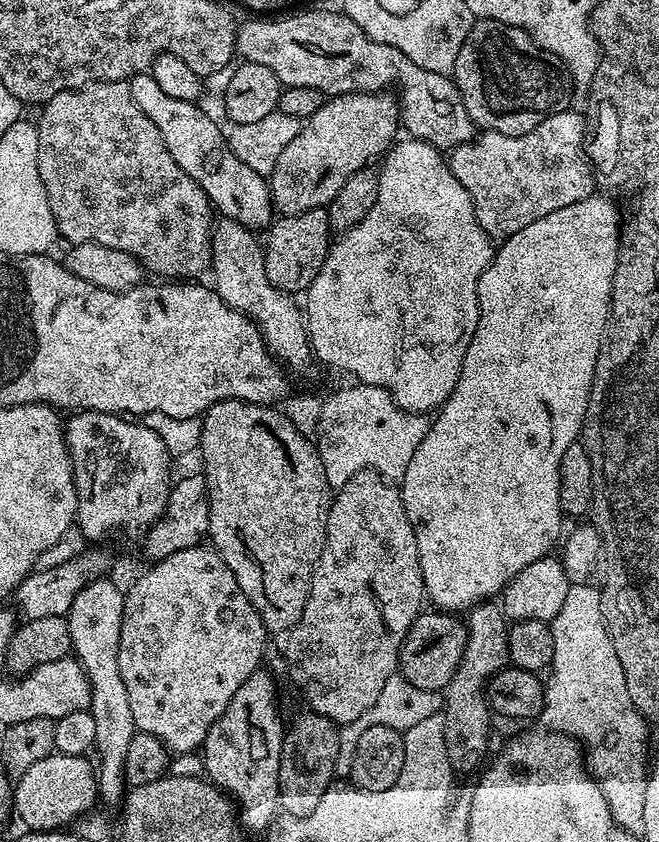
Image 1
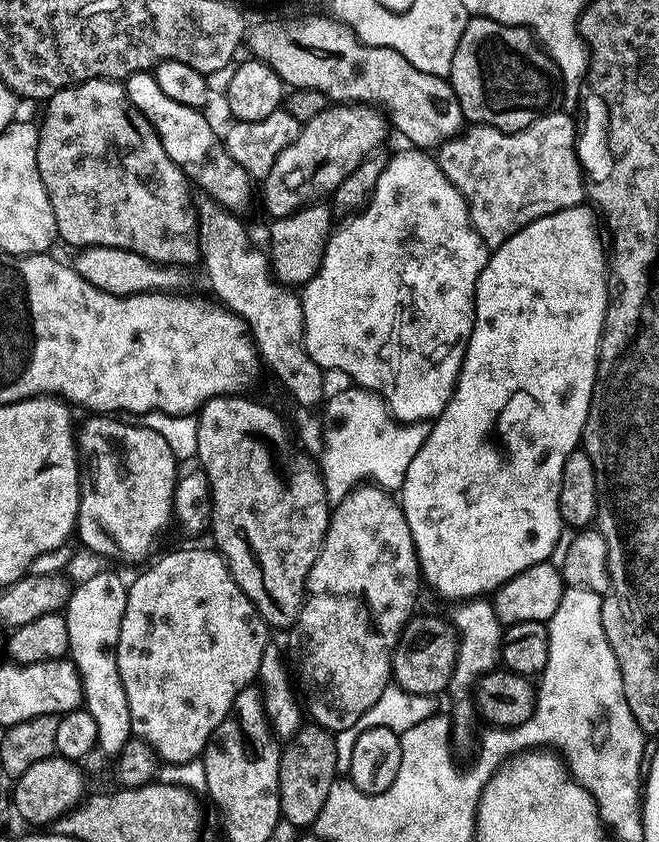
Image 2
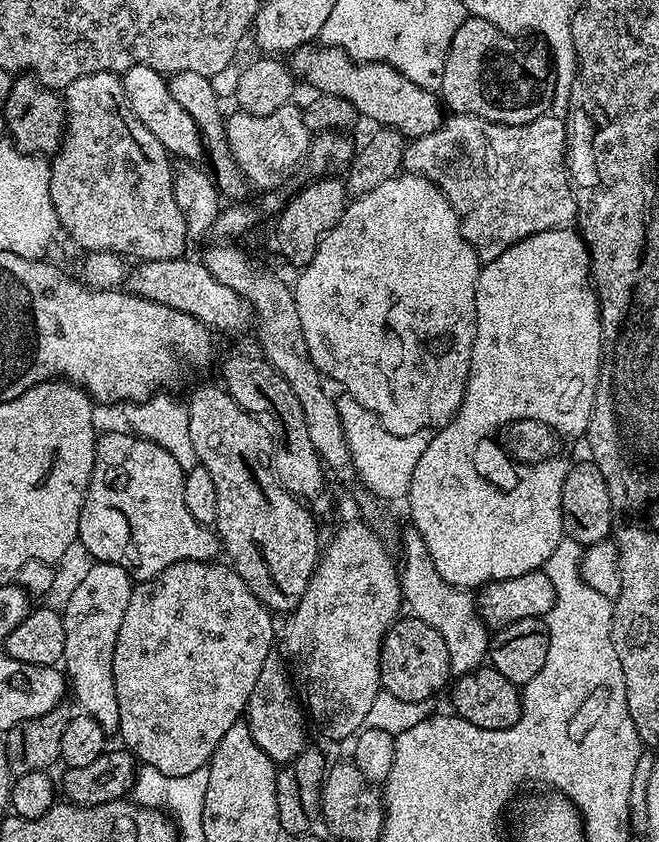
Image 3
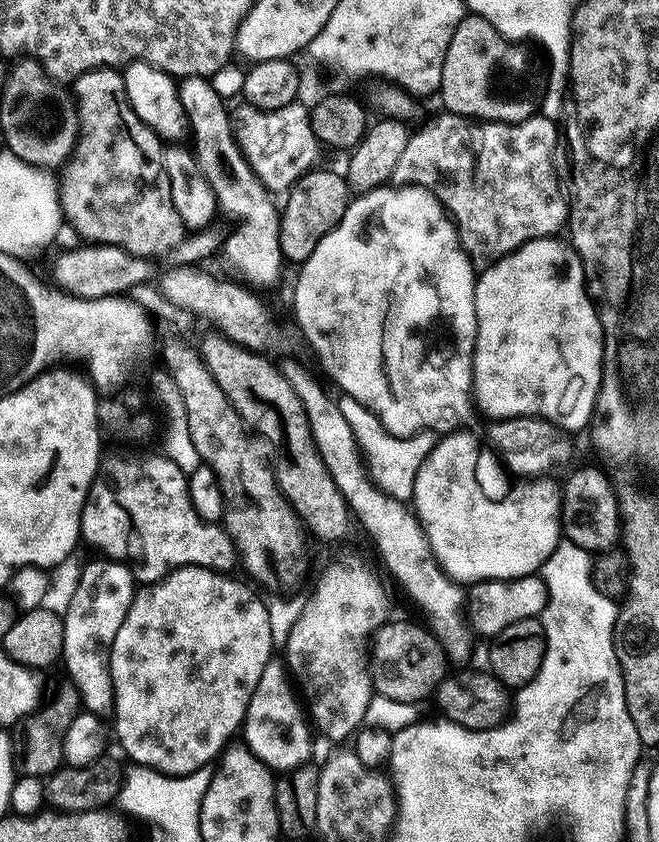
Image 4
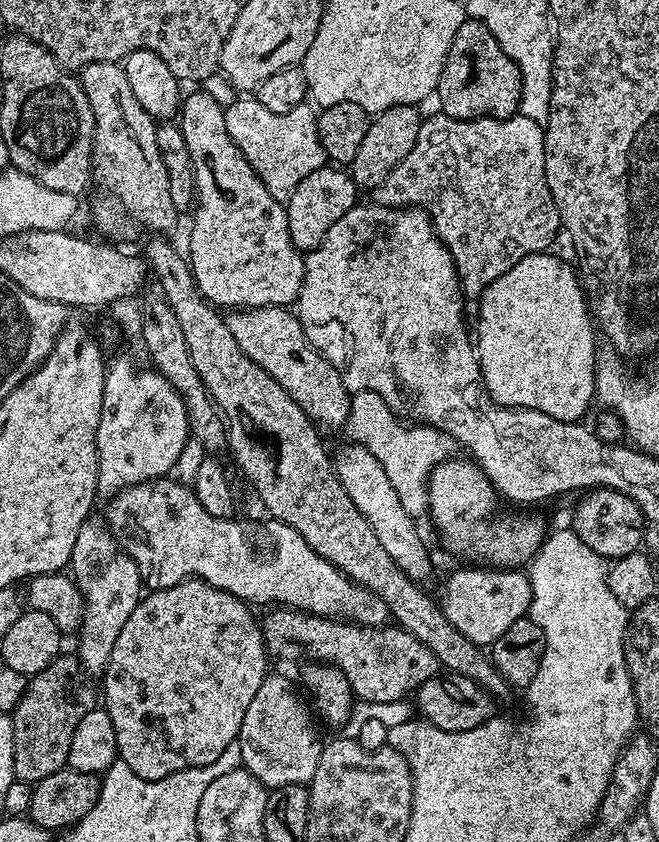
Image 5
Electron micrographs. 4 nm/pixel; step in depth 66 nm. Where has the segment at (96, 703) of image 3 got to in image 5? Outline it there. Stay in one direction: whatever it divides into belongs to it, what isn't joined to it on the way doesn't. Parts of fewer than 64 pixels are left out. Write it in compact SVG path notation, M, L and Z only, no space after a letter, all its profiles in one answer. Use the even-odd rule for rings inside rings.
M88 519L82 530L78 530L78 538L74 538L70 575L84 599L84 613L78 629L80 641L74 652L85 673L89 677L100 678L108 665L110 650L114 650L114 642L118 642L122 626L126 626L126 618L134 614L134 606L138 606L142 599L142 585L136 563L120 549L107 523L96 519Z

